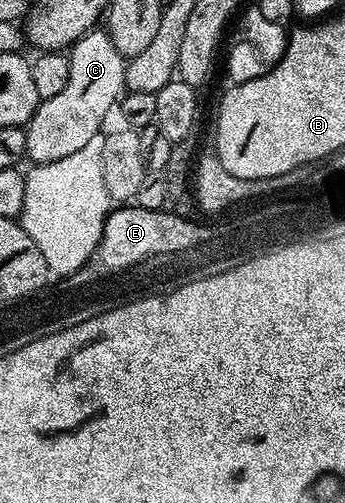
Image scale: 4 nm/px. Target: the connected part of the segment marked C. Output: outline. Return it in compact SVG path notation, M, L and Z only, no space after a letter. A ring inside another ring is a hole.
M93 29L72 44L70 81L55 97L40 100L32 119L26 125L26 156L33 164L62 161L70 153L78 153L90 137L101 134L104 118L117 106L124 86L125 56L114 49L107 30Z

